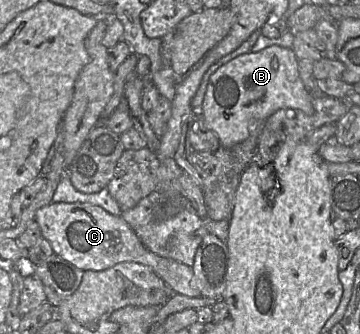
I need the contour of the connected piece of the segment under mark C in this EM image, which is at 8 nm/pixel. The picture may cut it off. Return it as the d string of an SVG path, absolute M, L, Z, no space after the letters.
M52 202L36 211L41 236L51 245L54 253L77 268L102 271L122 262L136 262L151 268L177 294L200 297L197 281L190 266L150 252L129 224L103 208L90 203Z

